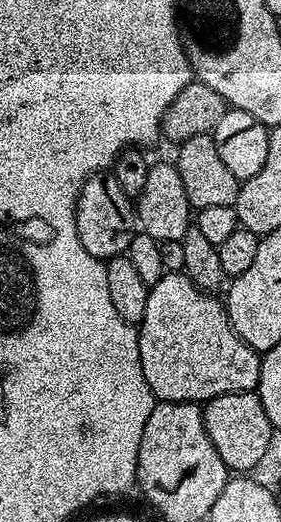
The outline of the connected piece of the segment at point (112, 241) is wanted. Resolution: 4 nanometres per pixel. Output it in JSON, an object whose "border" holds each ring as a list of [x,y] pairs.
{"border":[[[100,172],[88,178],[79,193],[75,215],[77,216],[77,236],[81,236],[81,244],[85,247],[85,252],[89,252],[89,256],[106,260],[126,255],[129,244],[137,232],[137,210],[133,205],[133,199],[121,188],[121,184],[117,184],[114,173]]]}

